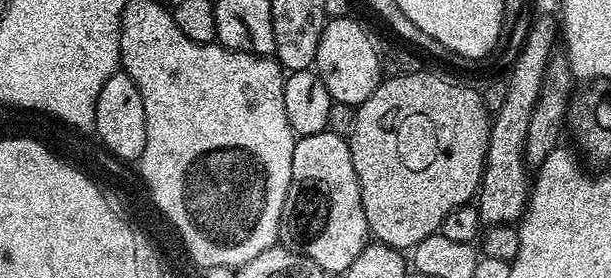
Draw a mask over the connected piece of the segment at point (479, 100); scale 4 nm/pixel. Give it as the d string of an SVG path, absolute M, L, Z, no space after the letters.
M426 71L380 80L373 95L357 106L349 138L368 234L383 245L410 251L421 239L438 233L445 215L453 207L468 204L478 194L483 165L487 162L492 120L482 92L471 85Z

